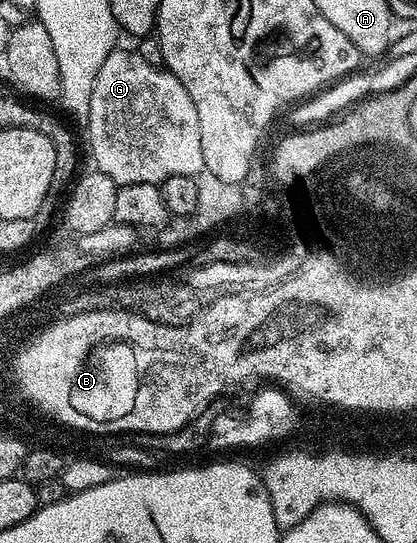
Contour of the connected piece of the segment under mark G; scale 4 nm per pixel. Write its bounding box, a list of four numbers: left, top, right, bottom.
[85,49,204,186]

